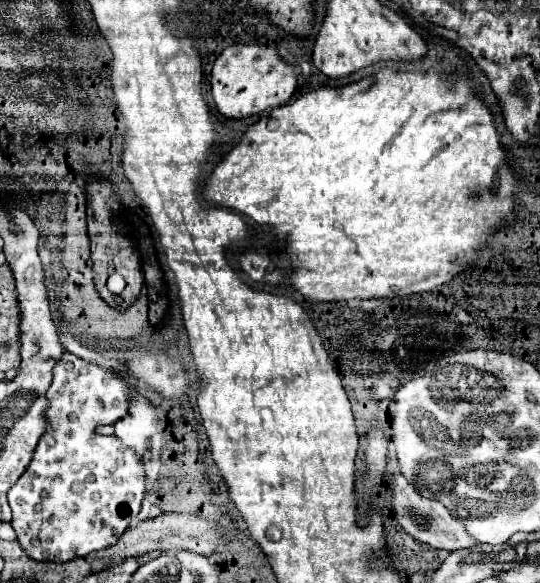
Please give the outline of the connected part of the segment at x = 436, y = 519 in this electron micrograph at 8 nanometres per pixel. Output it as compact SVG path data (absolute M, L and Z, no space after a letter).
M395 472L391 474L391 480L389 480L389 486L391 486L391 492L393 492L393 512L395 512L395 520L403 526L403 530L407 534L411 534L415 540L419 542L425 542L429 544L431 548L437 548L437 550L461 550L461 548L471 548L471 546L477 546L479 542L469 536L469 532L465 530L463 522L453 518L449 514L449 510L437 502L437 500L429 500L429 498L423 498L407 480L403 474Z

